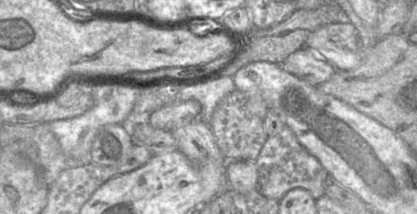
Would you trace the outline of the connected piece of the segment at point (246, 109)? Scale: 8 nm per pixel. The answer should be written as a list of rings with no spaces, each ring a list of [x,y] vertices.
[[[235,89],[227,94],[216,106],[209,126],[216,144],[227,161],[255,161],[268,135],[263,121],[269,111],[268,103],[261,93],[245,92]]]

